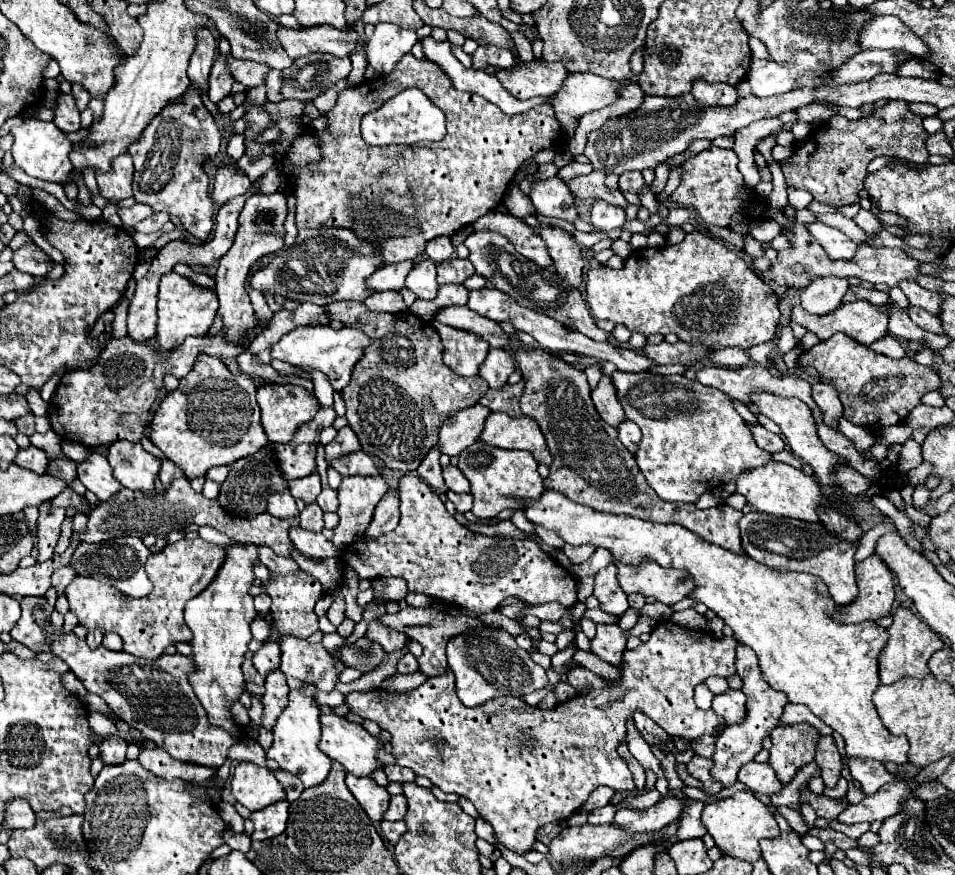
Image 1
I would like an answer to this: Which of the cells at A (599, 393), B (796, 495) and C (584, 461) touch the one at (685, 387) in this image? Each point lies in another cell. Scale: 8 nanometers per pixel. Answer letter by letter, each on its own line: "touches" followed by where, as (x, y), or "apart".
A: touches (616, 397)
B: touches (752, 469)
C: touches (653, 489)

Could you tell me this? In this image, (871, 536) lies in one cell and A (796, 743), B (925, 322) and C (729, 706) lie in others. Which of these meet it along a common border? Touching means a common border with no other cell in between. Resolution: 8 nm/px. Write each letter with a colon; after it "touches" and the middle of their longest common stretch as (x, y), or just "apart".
A: apart
B: apart
C: apart

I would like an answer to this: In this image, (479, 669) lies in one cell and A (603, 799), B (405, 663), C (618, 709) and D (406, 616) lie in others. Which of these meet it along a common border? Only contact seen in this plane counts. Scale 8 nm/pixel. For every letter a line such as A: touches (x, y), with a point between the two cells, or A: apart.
A: apart
B: apart
C: touches (479, 705)
D: touches (454, 636)

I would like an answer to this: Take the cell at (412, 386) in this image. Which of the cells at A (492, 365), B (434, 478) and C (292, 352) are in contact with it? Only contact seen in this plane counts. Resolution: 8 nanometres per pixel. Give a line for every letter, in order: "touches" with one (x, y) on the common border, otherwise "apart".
A: touches (484, 380)
B: touches (424, 458)
C: touches (362, 354)

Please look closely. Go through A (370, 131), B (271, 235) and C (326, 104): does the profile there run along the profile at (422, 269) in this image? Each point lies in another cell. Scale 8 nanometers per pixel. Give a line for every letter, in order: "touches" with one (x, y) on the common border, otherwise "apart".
A: apart
B: apart
C: apart

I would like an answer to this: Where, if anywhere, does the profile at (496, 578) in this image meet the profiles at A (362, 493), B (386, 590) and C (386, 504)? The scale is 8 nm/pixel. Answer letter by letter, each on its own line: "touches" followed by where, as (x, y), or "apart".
A: touches (352, 542)
B: touches (394, 576)
C: touches (398, 522)

